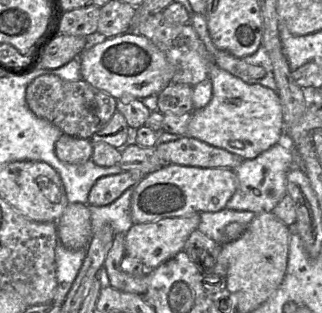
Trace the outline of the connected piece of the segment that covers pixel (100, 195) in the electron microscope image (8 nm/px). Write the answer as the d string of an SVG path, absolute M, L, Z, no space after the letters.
M125 170L116 175L100 177L88 195L88 205L105 206L122 195L128 188L135 187L145 176L139 170Z

